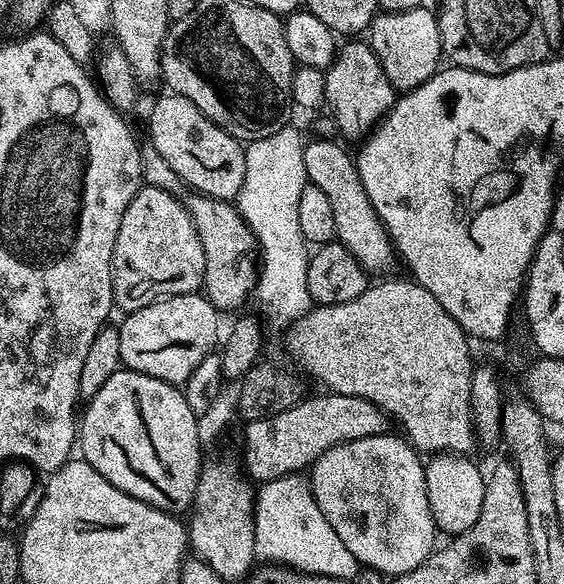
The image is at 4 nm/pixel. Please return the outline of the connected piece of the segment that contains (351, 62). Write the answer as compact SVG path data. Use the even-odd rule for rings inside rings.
M357 41L342 42L334 54L333 64L324 70L325 107L342 136L345 134L349 139L361 141L389 114L389 108L395 102L395 92L368 42L353 42Z

